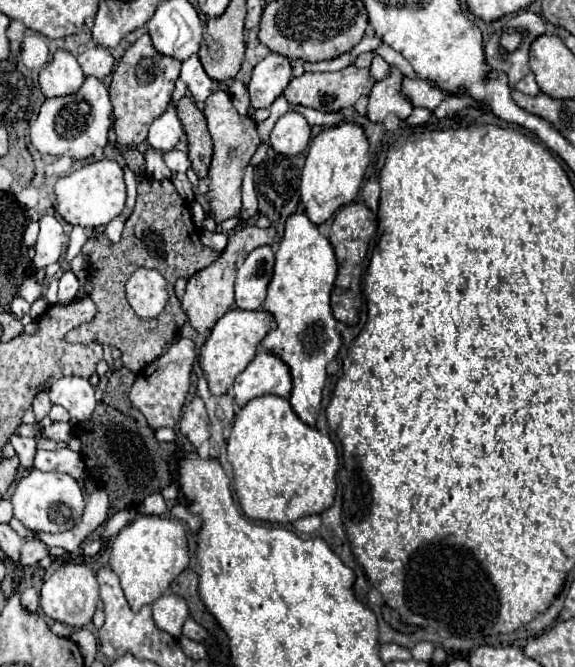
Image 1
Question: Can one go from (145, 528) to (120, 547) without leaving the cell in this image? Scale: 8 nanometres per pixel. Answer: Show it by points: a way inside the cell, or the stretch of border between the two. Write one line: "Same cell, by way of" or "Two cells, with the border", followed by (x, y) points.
Same cell, by way of (134, 537)

